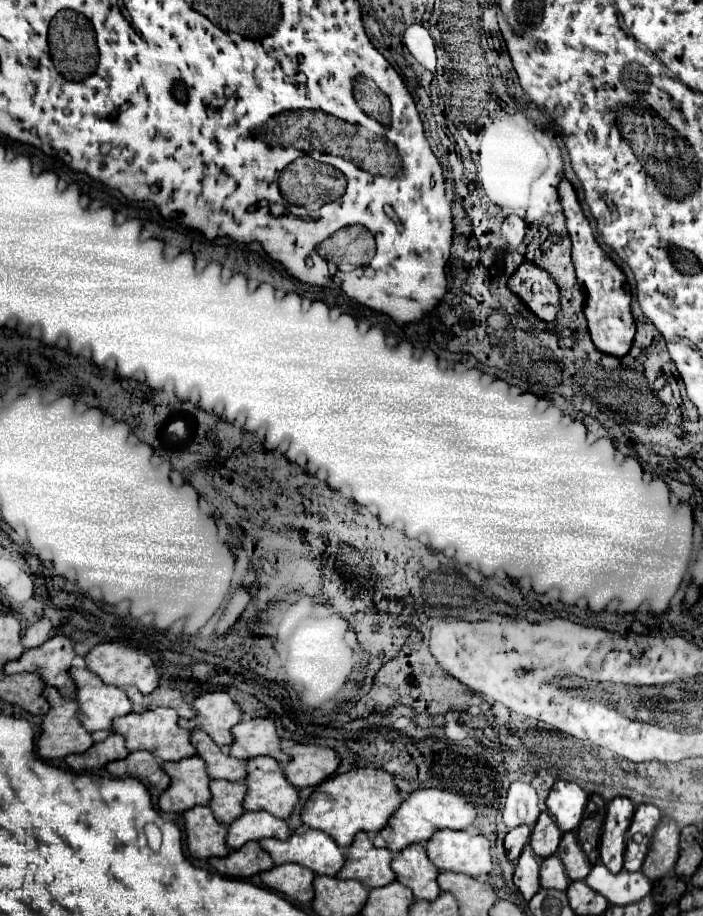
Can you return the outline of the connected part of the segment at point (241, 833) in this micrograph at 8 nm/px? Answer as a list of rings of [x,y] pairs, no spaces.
[[[244,812],[240,820],[234,820],[228,826],[226,844],[228,848],[240,848],[242,844],[250,840],[262,840],[262,838],[278,838],[286,840],[292,834],[288,824],[280,818],[274,818],[268,812]]]

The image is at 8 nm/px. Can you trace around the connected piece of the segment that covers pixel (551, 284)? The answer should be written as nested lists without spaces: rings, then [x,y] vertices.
[[[526,262],[510,278],[508,286],[516,296],[520,296],[524,300],[524,304],[538,318],[552,322],[558,316],[558,312],[560,312],[560,302],[558,302],[560,292],[556,288],[554,278],[546,270]]]

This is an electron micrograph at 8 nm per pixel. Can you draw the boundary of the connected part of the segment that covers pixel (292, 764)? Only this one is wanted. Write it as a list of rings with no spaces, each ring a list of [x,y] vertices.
[[[294,744],[284,750],[290,756],[290,762],[284,766],[284,776],[294,788],[318,786],[328,780],[340,760],[332,748],[314,746],[314,744]]]

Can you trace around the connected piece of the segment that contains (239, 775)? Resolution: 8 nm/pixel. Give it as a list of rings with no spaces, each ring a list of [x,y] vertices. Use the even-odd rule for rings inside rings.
[[[194,730],[190,734],[190,740],[192,740],[192,746],[196,748],[198,756],[206,762],[208,776],[224,778],[230,782],[242,782],[246,778],[246,762],[226,754],[220,746],[216,746],[212,742],[212,738],[208,734],[204,734],[202,730]]]

